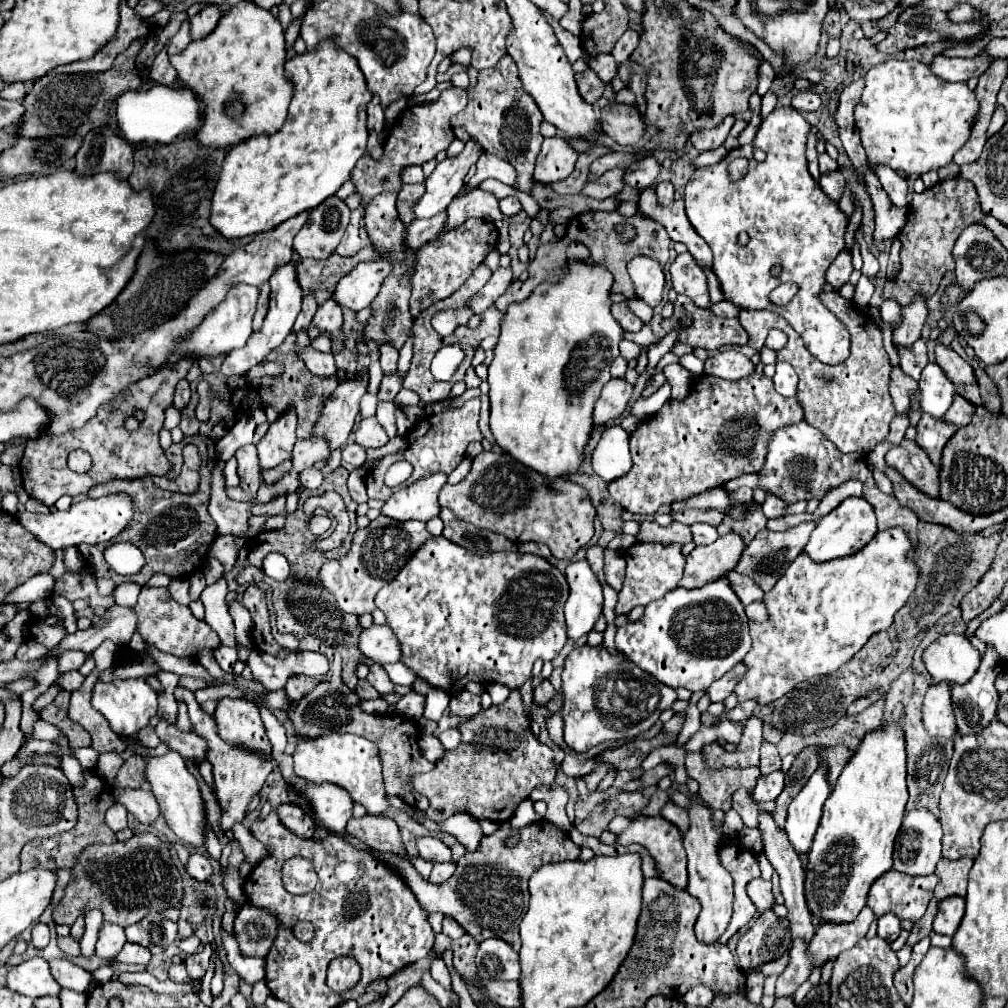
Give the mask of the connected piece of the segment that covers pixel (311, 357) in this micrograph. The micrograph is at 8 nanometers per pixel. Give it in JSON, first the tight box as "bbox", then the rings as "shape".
{"bbox":[297,346,337,378],"shape":[[[311,346],[307,348],[297,348],[297,354],[299,358],[305,362],[305,366],[317,374],[317,376],[325,376],[325,378],[331,378],[331,376],[337,376],[337,368],[335,368],[335,360],[333,360],[333,354],[323,354],[323,352],[317,352],[313,350]]]}

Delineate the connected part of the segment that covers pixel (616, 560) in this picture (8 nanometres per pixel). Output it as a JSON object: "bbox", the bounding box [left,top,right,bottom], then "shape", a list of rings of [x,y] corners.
{"bbox":[605,550,625,590],"shape":[[[605,550],[605,580],[613,590],[621,590],[625,578],[625,560],[617,550]]]}

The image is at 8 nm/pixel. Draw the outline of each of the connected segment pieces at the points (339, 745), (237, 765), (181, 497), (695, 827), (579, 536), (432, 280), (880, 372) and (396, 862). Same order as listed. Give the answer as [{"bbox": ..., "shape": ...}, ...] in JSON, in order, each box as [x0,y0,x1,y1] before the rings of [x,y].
[{"bbox":[293,734,389,814],"shape":[[[327,734],[317,738],[305,738],[293,752],[295,774],[315,784],[331,782],[345,788],[357,804],[363,804],[369,814],[381,814],[389,804],[385,800],[385,788],[381,778],[381,762],[377,746],[367,738],[355,734]]]},{"bbox":[175,688,275,832],"shape":[[[177,688],[175,690],[175,698],[183,700],[187,704],[187,708],[189,708],[189,720],[193,724],[195,734],[201,736],[201,738],[205,738],[205,742],[207,742],[207,760],[213,764],[213,780],[215,780],[213,794],[217,798],[217,804],[221,806],[221,824],[219,824],[219,828],[221,828],[221,832],[227,832],[237,822],[243,820],[247,804],[251,802],[253,794],[261,790],[265,778],[275,768],[275,764],[273,762],[261,762],[261,758],[253,758],[251,754],[245,754],[245,750],[241,752],[241,750],[233,750],[233,746],[225,746],[225,741],[217,734],[215,720],[199,708],[195,696],[189,690]]]},{"bbox":[77,436,217,586],"shape":[[[191,436],[191,438],[185,438],[185,440],[189,444],[195,444],[199,448],[199,454],[203,456],[203,464],[201,464],[201,470],[199,470],[201,472],[201,486],[199,486],[197,494],[185,496],[185,494],[177,494],[177,492],[167,492],[167,490],[161,490],[159,486],[155,486],[151,480],[145,480],[145,478],[107,482],[107,484],[95,486],[91,492],[88,492],[89,498],[103,498],[105,492],[127,492],[127,496],[133,500],[133,512],[135,512],[129,526],[121,534],[111,538],[111,542],[95,544],[95,546],[91,546],[91,544],[77,546],[83,562],[89,564],[95,570],[95,578],[107,576],[117,586],[123,584],[123,576],[117,576],[115,572],[111,572],[111,568],[103,560],[103,550],[107,546],[119,542],[119,540],[135,544],[147,560],[147,564],[141,568],[141,572],[131,578],[139,586],[145,586],[155,572],[185,574],[185,578],[187,578],[187,576],[191,576],[191,572],[205,568],[207,548],[211,546],[211,542],[215,538],[215,522],[209,516],[207,506],[209,506],[209,492],[211,492],[209,478],[211,478],[211,470],[213,470],[215,462],[217,462],[217,452],[215,452],[215,444],[205,436]]]},{"bbox":[683,800,733,942],"shape":[[[691,800],[689,806],[689,818],[691,818],[691,828],[689,834],[683,836],[687,858],[689,858],[689,894],[699,900],[701,912],[695,924],[695,936],[699,942],[717,942],[717,938],[725,932],[729,918],[731,918],[731,904],[733,904],[733,880],[731,874],[721,866],[719,854],[717,854],[717,840],[719,832],[715,830],[711,822],[711,812],[705,806],[705,802],[695,802]]]},{"bbox":[439,450,595,558],"shape":[[[501,450],[481,452],[473,458],[471,472],[465,480],[441,488],[439,504],[447,506],[457,518],[503,534],[511,542],[531,540],[547,544],[555,558],[573,558],[575,552],[593,538],[595,508],[583,486],[567,478],[555,478],[551,482]]]},{"bbox":[409,218,497,318],"shape":[[[469,218],[469,222],[463,222],[461,226],[441,234],[437,240],[431,240],[425,246],[417,248],[415,272],[411,276],[411,284],[413,284],[411,302],[409,302],[411,316],[415,318],[421,310],[429,308],[433,302],[451,296],[495,246],[497,246],[495,224],[483,218]]]},{"bbox":[739,290,895,454],"shape":[[[823,290],[819,294],[821,302],[847,326],[851,334],[851,356],[841,366],[821,364],[805,346],[801,344],[799,334],[789,326],[789,322],[769,310],[741,310],[739,322],[749,334],[749,346],[761,350],[765,336],[771,328],[783,330],[787,334],[787,344],[777,352],[781,362],[793,366],[799,376],[797,398],[805,408],[805,422],[821,430],[841,452],[869,454],[889,432],[889,422],[895,416],[893,400],[889,396],[889,356],[881,344],[881,332],[877,324],[861,314],[851,300],[845,300],[835,290]]]},{"bbox":[373,820,581,950],"shape":[[[547,820],[517,830],[519,842],[515,846],[507,846],[505,842],[513,834],[515,830],[509,822],[505,822],[495,834],[485,836],[475,852],[467,852],[457,860],[455,874],[443,884],[431,884],[429,880],[423,880],[405,858],[379,852],[375,852],[373,856],[397,872],[397,876],[411,888],[425,912],[441,912],[455,918],[463,926],[463,930],[475,938],[475,942],[483,942],[487,938],[503,938],[515,950],[519,950],[519,922],[529,906],[527,882],[531,874],[549,862],[577,860],[581,850],[571,842],[569,834],[561,832]]]}]

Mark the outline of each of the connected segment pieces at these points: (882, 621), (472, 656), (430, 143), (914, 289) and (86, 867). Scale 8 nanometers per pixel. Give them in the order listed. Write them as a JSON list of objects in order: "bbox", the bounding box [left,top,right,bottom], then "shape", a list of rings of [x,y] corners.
[{"bbox":[735,528,917,704],"shape":[[[889,528],[885,532],[877,532],[877,538],[873,538],[869,546],[861,548],[853,556],[835,558],[829,562],[813,562],[809,556],[799,554],[773,590],[763,596],[769,620],[763,624],[749,622],[751,650],[743,658],[747,672],[735,686],[737,702],[741,704],[745,700],[757,700],[759,704],[771,704],[803,682],[803,678],[833,674],[839,666],[849,662],[873,634],[887,630],[893,616],[905,606],[917,584],[917,566],[913,560],[907,560],[909,550],[913,550],[913,546],[905,530]]]},{"bbox":[375,536,569,696],"shape":[[[443,536],[429,538],[417,554],[383,586],[375,604],[385,614],[387,626],[399,640],[401,662],[429,686],[453,696],[467,682],[503,684],[511,690],[529,680],[535,660],[553,660],[567,642],[563,606],[569,596],[565,576],[545,558],[519,552],[491,552],[477,556]]]},{"bbox":[351,88,467,208],"shape":[[[463,88],[443,90],[441,96],[435,102],[429,102],[429,104],[407,106],[401,112],[401,116],[397,118],[397,122],[393,124],[393,128],[389,130],[381,160],[373,160],[373,158],[365,156],[353,168],[351,182],[355,184],[355,192],[361,196],[361,204],[359,206],[365,208],[377,194],[401,190],[401,186],[403,186],[403,182],[401,182],[403,168],[415,166],[415,164],[421,166],[423,162],[435,158],[437,152],[447,150],[447,146],[455,138],[449,120],[451,120],[451,116],[461,112],[465,106],[467,106],[467,92]]]},{"bbox":[883,178,983,306],"shape":[[[963,178],[943,180],[921,194],[913,194],[907,224],[899,232],[899,240],[903,244],[901,270],[891,282],[885,284],[883,300],[895,300],[899,306],[905,306],[905,302],[909,302],[909,298],[913,298],[917,292],[933,296],[945,272],[955,268],[951,254],[955,240],[969,224],[975,224],[983,216],[981,206],[977,206],[977,192],[973,190],[973,184],[965,182]]]},{"bbox":[53,834,183,928],"shape":[[[133,834],[133,838],[115,844],[91,844],[77,856],[73,864],[73,878],[67,882],[61,902],[53,908],[57,924],[73,924],[79,912],[99,908],[105,922],[127,928],[139,922],[149,912],[163,908],[179,908],[183,896],[183,878],[173,864],[169,848],[155,834]]]}]

